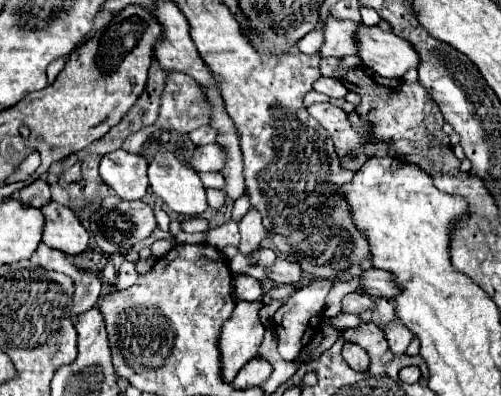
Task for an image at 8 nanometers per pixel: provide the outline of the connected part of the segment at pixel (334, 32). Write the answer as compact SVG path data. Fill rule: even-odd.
M329 16L325 26L325 44L321 48L321 56L343 58L347 54L357 54L357 32L363 24L351 20L335 20Z

